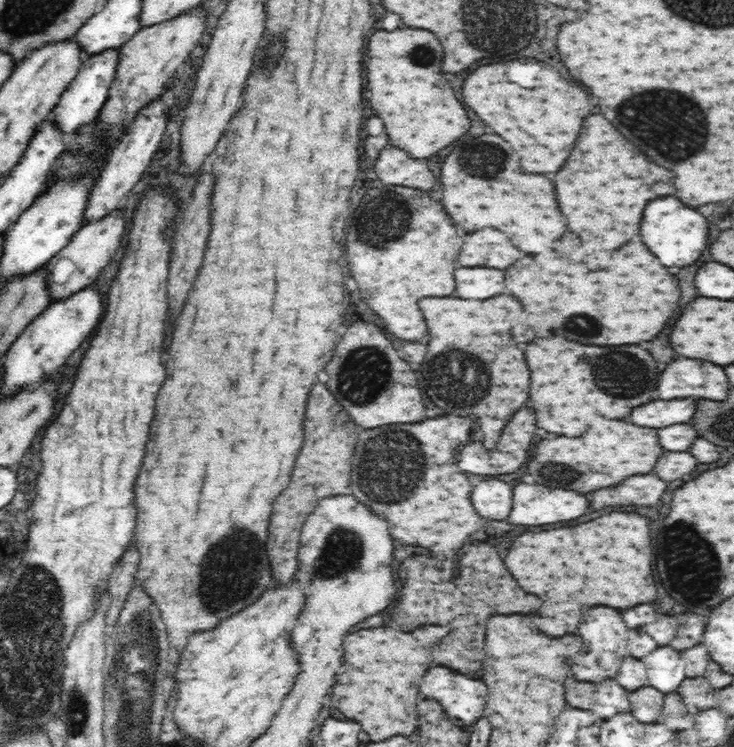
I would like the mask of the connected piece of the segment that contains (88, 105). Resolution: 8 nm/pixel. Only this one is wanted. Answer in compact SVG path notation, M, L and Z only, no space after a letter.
M110 48L100 54L84 57L84 61L78 74L70 83L70 86L62 93L58 104L53 108L55 125L70 138L80 126L92 122L97 118L99 110L102 108L104 101L108 98L108 91L112 84L112 79L116 74L116 67L119 61L119 48Z

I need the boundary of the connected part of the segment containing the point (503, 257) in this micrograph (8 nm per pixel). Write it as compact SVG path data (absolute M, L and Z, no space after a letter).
M482 228L478 232L464 236L464 246L458 254L460 266L488 266L504 270L512 266L518 258L522 258L522 250L518 250L500 230Z

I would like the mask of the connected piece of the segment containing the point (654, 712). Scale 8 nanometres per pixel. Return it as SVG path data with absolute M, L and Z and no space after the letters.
M645 686L629 691L630 712L643 722L656 722L662 716L665 694L653 686Z

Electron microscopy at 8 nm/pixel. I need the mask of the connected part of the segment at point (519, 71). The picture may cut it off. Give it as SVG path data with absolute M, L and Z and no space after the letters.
M520 58L476 68L472 74L468 74L462 86L462 96L464 102L514 148L514 152L520 156L520 168L530 174L546 174L562 168L564 160L570 156L570 150L588 112L588 96L580 88L576 88L576 84L564 80L558 70L554 70L552 66L544 66L534 58Z

